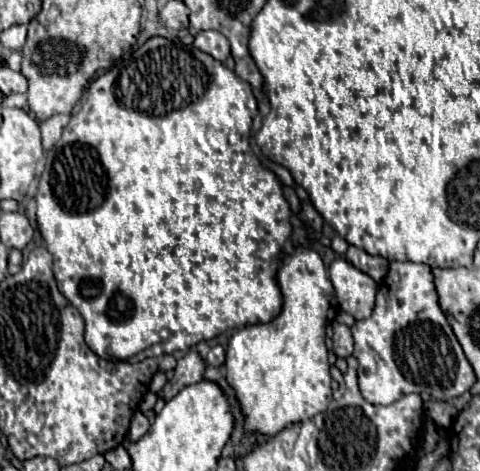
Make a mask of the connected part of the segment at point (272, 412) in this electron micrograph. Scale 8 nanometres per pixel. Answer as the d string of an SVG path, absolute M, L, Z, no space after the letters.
M296 248L294 254L286 256L278 270L278 284L284 296L284 308L280 316L268 324L244 326L228 342L226 348L226 380L236 392L236 398L244 416L244 430L274 436L288 424L304 422L324 412L332 400L332 376L326 350L326 324L330 324L338 312L334 300L334 288L326 274L322 258L310 248Z

